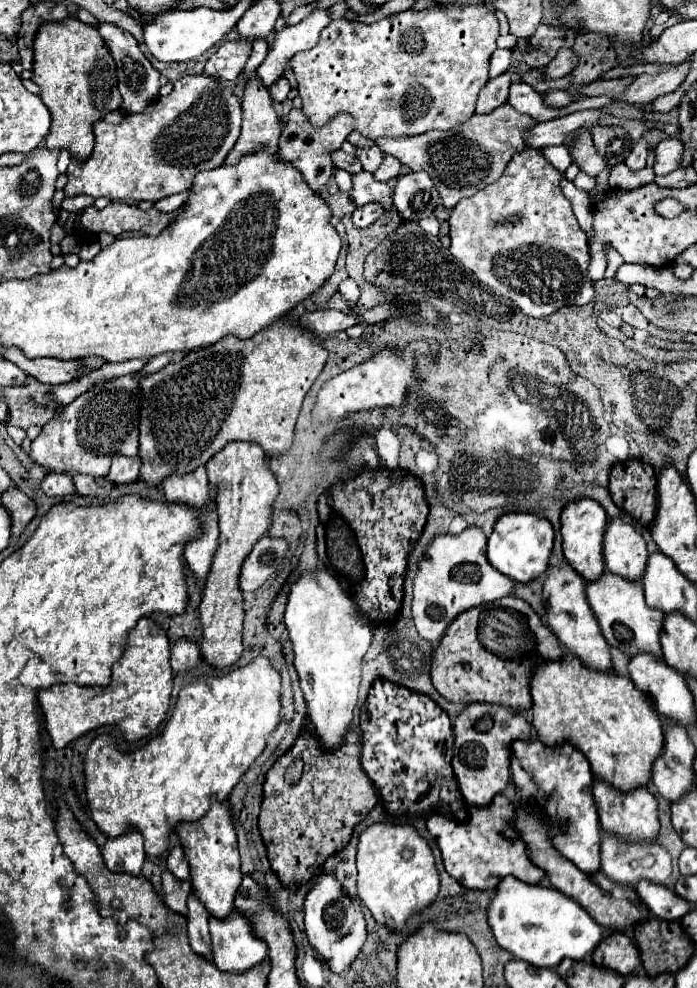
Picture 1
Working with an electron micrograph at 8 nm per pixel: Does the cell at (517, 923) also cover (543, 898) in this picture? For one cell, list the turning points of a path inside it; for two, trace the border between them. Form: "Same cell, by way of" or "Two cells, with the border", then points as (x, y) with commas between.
Same cell, by way of (522, 907)

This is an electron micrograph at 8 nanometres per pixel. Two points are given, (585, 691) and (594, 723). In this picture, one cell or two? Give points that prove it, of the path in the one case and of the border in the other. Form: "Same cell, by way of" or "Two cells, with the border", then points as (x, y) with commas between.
Same cell, by way of (589, 722)

